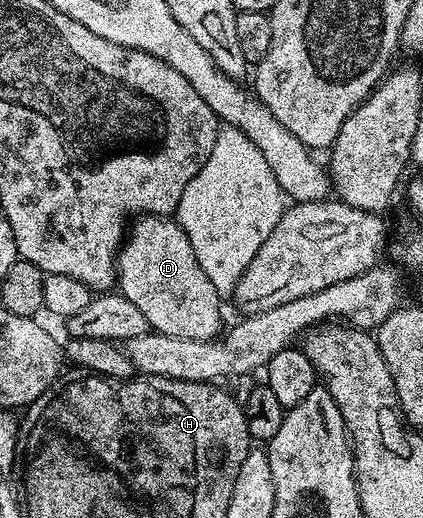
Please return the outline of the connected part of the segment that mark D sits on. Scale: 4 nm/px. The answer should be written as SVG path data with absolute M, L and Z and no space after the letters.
M143 214L130 225L129 235L117 257L117 288L141 314L145 314L148 325L163 336L209 340L218 337L224 327L223 316L219 313L221 294L213 282L209 282L205 270L201 270L201 262L197 262L197 254L193 254L193 246L178 219Z

